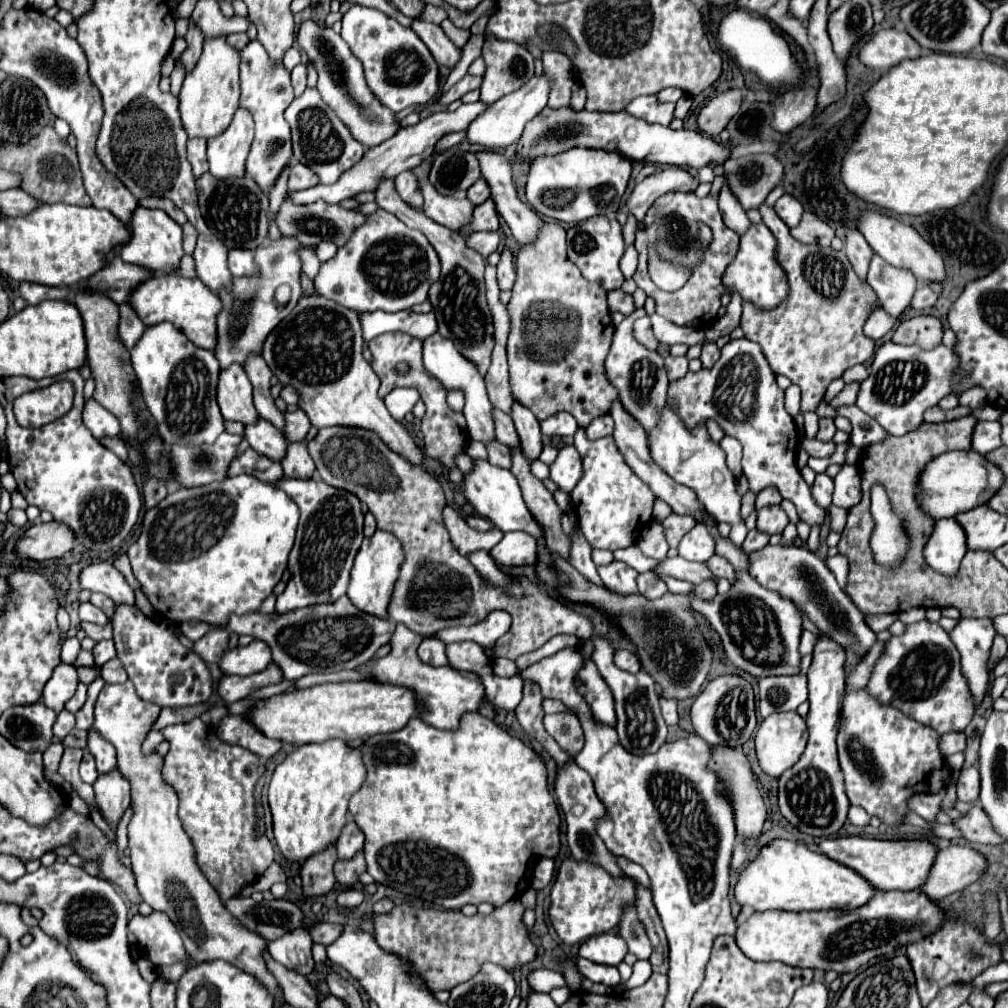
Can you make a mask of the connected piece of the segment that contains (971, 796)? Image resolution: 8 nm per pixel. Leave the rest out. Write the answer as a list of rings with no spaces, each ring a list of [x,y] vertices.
[[[974,766],[972,768],[964,768],[960,772],[960,780],[958,780],[958,800],[974,802],[974,800],[978,800],[978,792],[980,792],[978,770]]]

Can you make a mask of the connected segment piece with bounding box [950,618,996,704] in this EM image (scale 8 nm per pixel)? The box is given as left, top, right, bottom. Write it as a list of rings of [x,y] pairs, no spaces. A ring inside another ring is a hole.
[[[962,618],[956,624],[956,628],[950,632],[950,638],[962,656],[962,672],[968,678],[976,704],[982,702],[990,686],[986,660],[988,660],[988,652],[994,636],[996,632],[990,618],[982,618],[982,620]]]

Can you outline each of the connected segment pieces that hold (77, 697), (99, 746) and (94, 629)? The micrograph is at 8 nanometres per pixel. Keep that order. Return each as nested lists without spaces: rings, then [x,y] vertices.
[[[80,682],[80,684],[78,684],[76,694],[66,702],[66,710],[70,710],[70,712],[80,710],[80,708],[82,708],[82,704],[84,704],[84,700],[86,700],[86,690],[88,690],[88,686]]]
[[[88,730],[88,750],[96,758],[98,774],[112,772],[118,766],[114,746],[110,746],[106,740],[98,738],[98,734],[94,734],[94,730]]]
[[[82,622],[80,626],[82,626],[82,630],[86,632],[86,636],[92,638],[92,640],[96,640],[96,642],[106,640],[106,638],[112,638],[110,624],[106,624],[106,626],[98,626],[98,624],[86,624],[86,622]]]

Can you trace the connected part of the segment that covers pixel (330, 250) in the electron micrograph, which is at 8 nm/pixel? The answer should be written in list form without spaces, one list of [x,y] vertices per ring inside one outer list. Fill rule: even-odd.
[[[320,242],[320,244],[316,246],[316,254],[318,254],[320,262],[326,262],[326,260],[334,258],[336,250],[338,250],[338,246],[336,246],[334,242]]]

